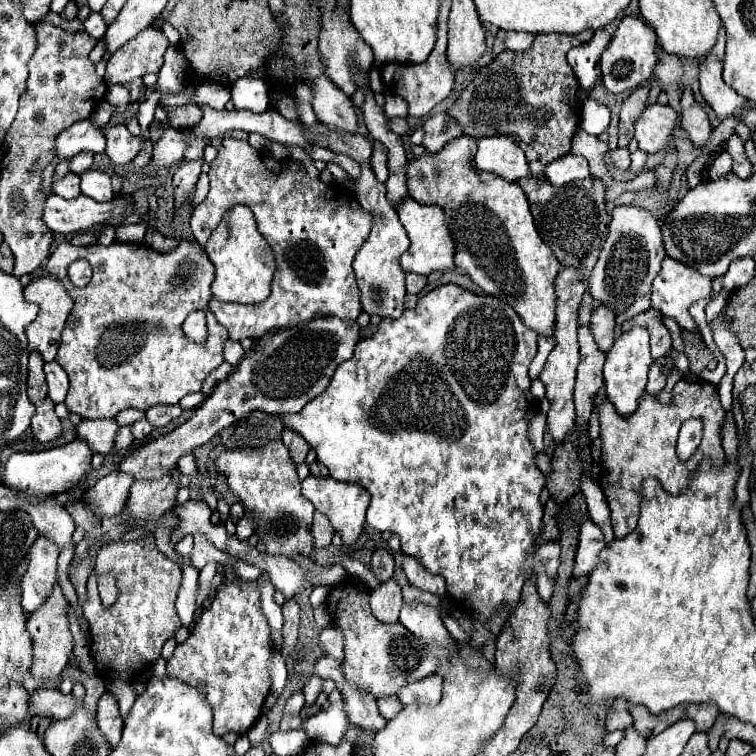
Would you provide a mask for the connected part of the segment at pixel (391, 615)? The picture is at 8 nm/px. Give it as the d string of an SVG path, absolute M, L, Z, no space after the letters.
M390 579L382 583L380 587L376 587L370 593L370 607L372 607L372 615L376 617L376 621L396 623L400 607L402 607L402 593L400 593L398 583Z

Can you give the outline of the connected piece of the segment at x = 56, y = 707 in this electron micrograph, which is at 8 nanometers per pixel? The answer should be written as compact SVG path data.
M38 689L30 695L30 715L44 715L52 719L66 719L74 711L76 703L72 695L62 695L58 689Z

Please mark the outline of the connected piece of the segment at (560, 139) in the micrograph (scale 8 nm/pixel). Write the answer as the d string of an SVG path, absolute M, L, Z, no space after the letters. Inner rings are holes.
M592 31L578 35L546 33L536 35L532 49L524 53L502 51L490 65L476 73L476 79L450 107L450 115L462 125L468 137L512 137L526 151L530 175L546 179L546 163L570 153L572 137L580 127L582 105L578 101L578 81L566 61L566 53L572 47L588 43L592 35Z

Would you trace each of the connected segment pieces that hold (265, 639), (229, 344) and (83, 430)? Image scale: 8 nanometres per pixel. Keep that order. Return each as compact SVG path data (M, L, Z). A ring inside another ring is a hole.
M234 581L218 587L212 607L202 613L190 637L176 647L166 669L170 677L204 693L214 711L214 733L218 737L230 731L244 735L258 721L270 691L266 671L270 653L270 625L262 613L258 583Z
M226 341L224 343L224 359L230 363L230 365L238 365L240 363L240 359L242 359L242 355L244 355L244 349L242 349L242 345L238 343L238 341Z
M82 419L76 431L78 437L84 439L94 453L108 455L114 451L114 441L120 425L114 419Z

